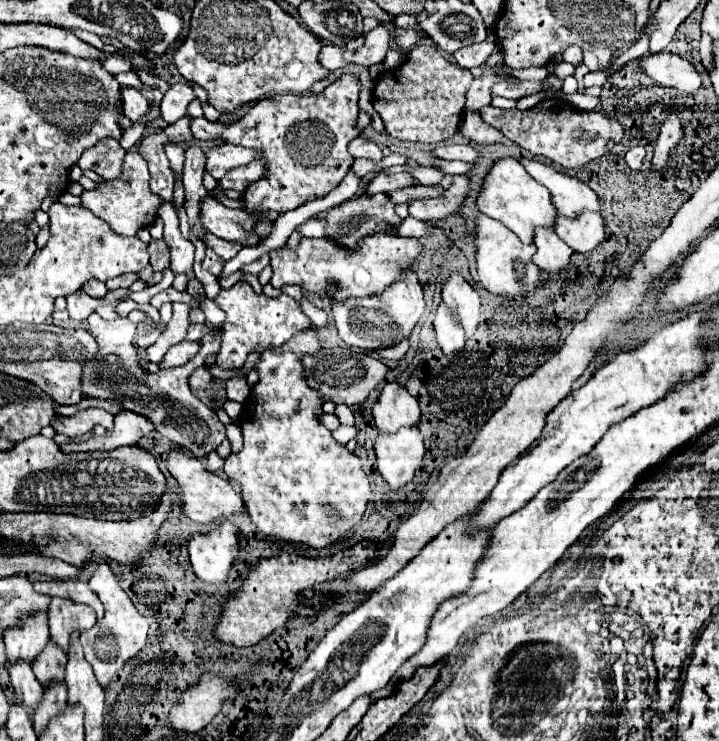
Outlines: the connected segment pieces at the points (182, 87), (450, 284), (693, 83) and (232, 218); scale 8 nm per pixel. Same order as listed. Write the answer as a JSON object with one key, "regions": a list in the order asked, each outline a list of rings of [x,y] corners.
{"regions":[[[[171,84],[169,90],[163,94],[163,102],[161,102],[161,116],[167,124],[177,122],[179,118],[185,116],[187,112],[187,104],[193,100],[193,90],[189,84]]],[[[451,272],[441,286],[443,300],[449,304],[451,310],[459,314],[465,332],[473,334],[479,324],[479,292],[459,272]]],[[[667,52],[649,54],[641,58],[639,66],[641,72],[651,80],[655,80],[657,84],[677,88],[679,92],[685,94],[693,94],[701,86],[701,76],[695,70],[695,66],[677,54]]],[[[205,196],[201,200],[199,216],[201,216],[203,228],[223,240],[237,242],[241,246],[259,246],[261,244],[261,238],[253,226],[255,218],[251,218],[249,214],[245,214],[241,210],[225,208],[211,196]]]]}

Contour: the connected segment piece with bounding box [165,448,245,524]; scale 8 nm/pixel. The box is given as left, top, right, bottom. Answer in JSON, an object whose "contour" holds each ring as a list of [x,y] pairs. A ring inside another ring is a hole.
{"contour":[[[173,448],[167,452],[167,470],[171,472],[171,476],[177,480],[179,488],[179,500],[181,500],[181,512],[185,516],[191,516],[193,522],[201,522],[201,524],[209,524],[221,518],[227,518],[229,514],[241,514],[245,512],[243,500],[239,494],[235,494],[235,490],[229,486],[227,480],[215,476],[213,472],[209,472],[203,464],[199,464],[197,458],[187,456],[183,448]]]}

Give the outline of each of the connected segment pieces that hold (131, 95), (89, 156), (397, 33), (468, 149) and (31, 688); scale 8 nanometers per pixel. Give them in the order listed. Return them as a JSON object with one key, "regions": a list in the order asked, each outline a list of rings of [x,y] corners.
{"regions":[[[[123,88],[123,114],[131,120],[131,122],[135,122],[135,120],[139,120],[143,114],[147,114],[147,110],[149,110],[149,102],[141,96],[141,92],[139,90],[135,90],[135,88]]],[[[107,138],[91,146],[77,162],[77,166],[81,166],[81,170],[93,170],[103,178],[117,178],[121,174],[123,156],[125,156],[125,150],[119,146],[119,142],[113,138]]],[[[395,26],[393,28],[393,42],[395,46],[399,46],[399,50],[403,52],[409,52],[411,46],[415,46],[419,40],[423,40],[427,34],[421,32],[421,30],[415,30],[415,28],[399,28]]],[[[439,144],[437,148],[433,148],[433,156],[435,158],[443,158],[443,160],[461,160],[461,162],[475,162],[477,158],[477,150],[469,144]]],[[[17,660],[15,664],[7,664],[9,676],[11,676],[11,686],[15,688],[15,694],[27,708],[35,708],[35,704],[43,696],[43,686],[35,678],[31,664],[27,660]]]]}

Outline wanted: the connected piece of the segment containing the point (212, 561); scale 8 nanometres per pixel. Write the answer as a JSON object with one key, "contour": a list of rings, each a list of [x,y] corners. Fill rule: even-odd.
{"contour":[[[223,522],[211,532],[197,532],[187,540],[187,550],[195,576],[209,584],[221,584],[239,552],[237,528]]]}

